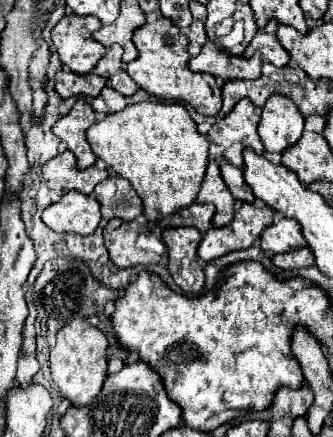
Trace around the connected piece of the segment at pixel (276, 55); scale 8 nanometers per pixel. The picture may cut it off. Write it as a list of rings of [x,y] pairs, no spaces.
[[[270,19],[270,23],[266,27],[262,27],[254,39],[250,41],[250,45],[244,51],[244,57],[252,57],[254,51],[262,53],[262,59],[276,65],[276,67],[284,67],[290,61],[290,55],[286,53],[286,49],[280,45],[278,37],[276,37],[276,19]]]

